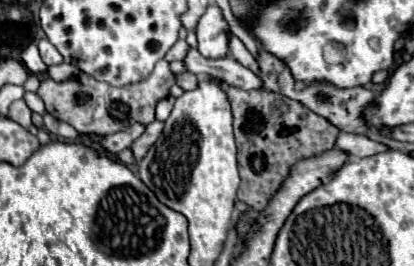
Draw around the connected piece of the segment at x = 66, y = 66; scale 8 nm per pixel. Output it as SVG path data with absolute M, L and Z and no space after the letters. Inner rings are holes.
M60 63L60 65L54 65L48 69L48 75L54 81L66 81L70 77L76 77L78 73L80 73L80 69L76 65L70 65L70 63Z

